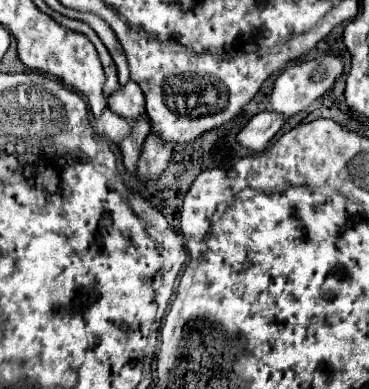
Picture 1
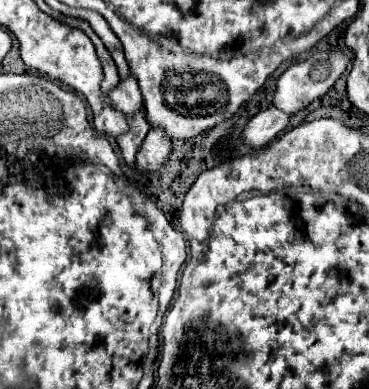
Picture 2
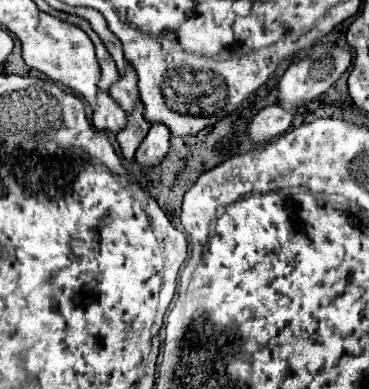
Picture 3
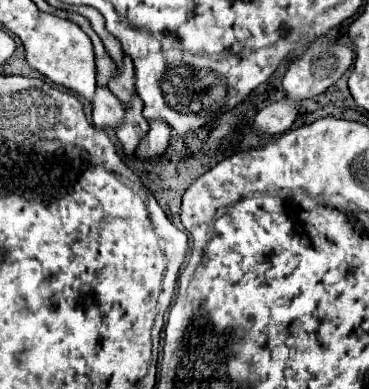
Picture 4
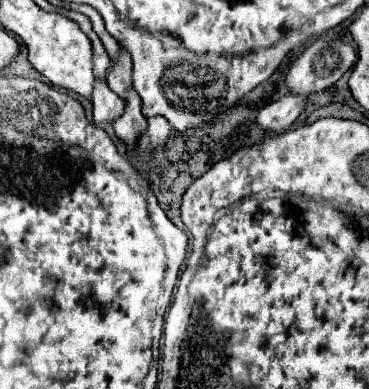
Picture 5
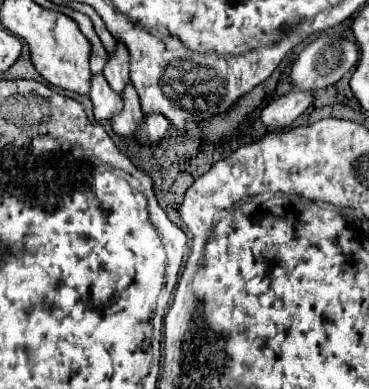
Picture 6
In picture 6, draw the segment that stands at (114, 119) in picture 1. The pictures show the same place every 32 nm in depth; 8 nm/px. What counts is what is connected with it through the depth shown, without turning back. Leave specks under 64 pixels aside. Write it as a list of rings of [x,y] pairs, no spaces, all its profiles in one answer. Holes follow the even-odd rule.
[[[102,74],[92,76],[90,100],[94,104],[94,116],[98,122],[112,118],[122,108],[122,96],[110,88],[110,84]]]

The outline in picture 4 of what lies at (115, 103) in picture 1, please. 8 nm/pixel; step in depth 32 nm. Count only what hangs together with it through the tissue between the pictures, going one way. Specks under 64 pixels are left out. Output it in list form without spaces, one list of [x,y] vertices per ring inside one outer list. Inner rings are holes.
[[[124,56],[124,64],[116,68],[116,76],[112,76],[112,84],[108,88],[124,102],[124,106],[130,104],[130,96],[134,94],[134,66],[128,56]]]

